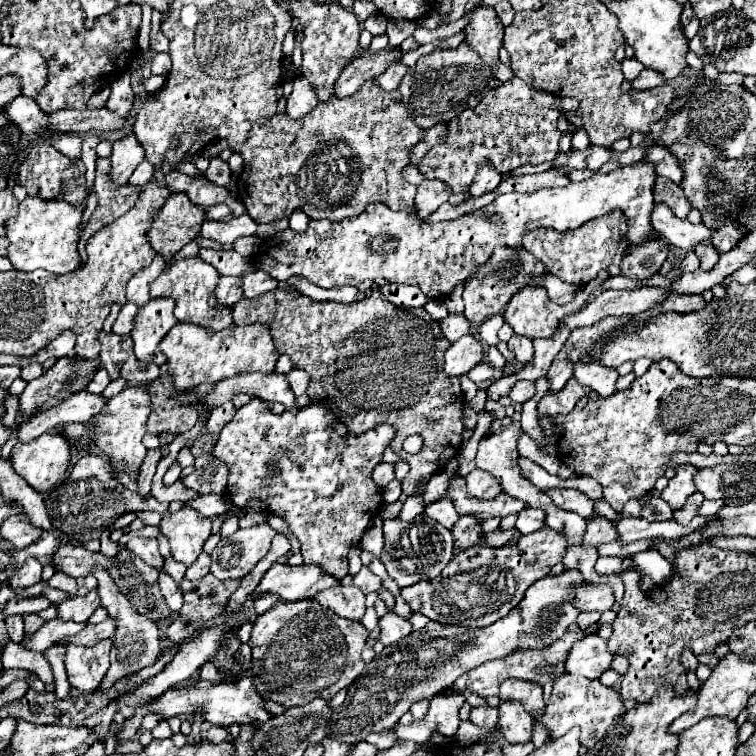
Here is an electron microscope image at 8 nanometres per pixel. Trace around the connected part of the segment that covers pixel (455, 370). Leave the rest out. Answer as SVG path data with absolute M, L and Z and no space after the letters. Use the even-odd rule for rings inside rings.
M463 336L451 344L445 352L445 372L449 376L461 376L483 362L485 350L475 336Z

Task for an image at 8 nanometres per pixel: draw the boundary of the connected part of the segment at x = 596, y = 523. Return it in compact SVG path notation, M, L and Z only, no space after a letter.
M595 518L587 522L585 546L599 546L605 542L617 542L617 532L613 532L613 524L607 518Z

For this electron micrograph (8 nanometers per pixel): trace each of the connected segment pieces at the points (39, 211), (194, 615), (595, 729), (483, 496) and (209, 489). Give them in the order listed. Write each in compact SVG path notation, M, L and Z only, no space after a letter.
M25 198L19 204L19 216L11 218L7 224L9 238L9 254L7 258L13 262L17 270L31 272L43 268L55 274L69 274L81 266L81 256L77 252L77 244L81 238L85 204L69 204L65 200L43 200L43 198Z
M207 574L195 582L183 578L181 592L185 604L181 608L181 616L185 616L187 622L199 620L201 630L201 620L211 620L215 616L221 616L221 612L225 612L229 598L237 590L237 586L239 580L219 580L213 574Z
M561 676L555 680L555 688L551 692L551 698L547 700L547 708L543 716L535 716L535 722L547 728L551 738L561 738L565 732L569 732L573 726L581 728L579 744L585 748L593 748L597 740L601 740L607 732L607 728L625 712L619 692L613 688L605 688L599 680L589 680L585 676Z
M475 468L467 478L467 490L473 498L479 498L479 500L491 500L495 496L501 494L501 484L497 478L489 476L487 472Z
M211 458L205 466L197 468L197 476L193 472L183 478L185 488L195 490L197 494L223 494L227 486L229 470L217 458Z

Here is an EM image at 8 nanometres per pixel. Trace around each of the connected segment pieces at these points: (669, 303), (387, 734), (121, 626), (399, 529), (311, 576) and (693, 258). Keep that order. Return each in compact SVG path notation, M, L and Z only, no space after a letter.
M669 294L661 304L659 304L659 310L661 312L681 312L681 314L687 314L687 312L697 312L705 306L705 298L701 294Z
M389 728L389 730L383 730L383 732L377 732L377 734L369 734L365 738L369 744L375 744L377 748L385 750L385 748L391 748L397 744L397 736L395 736L395 730Z
M95 568L93 576L99 580L101 606L107 610L109 618L113 618L117 624L117 630L113 634L113 646L111 646L111 668L103 682L103 688L111 688L111 684L115 684L119 678L139 672L145 666L151 666L159 658L159 654L161 654L159 630L157 630L157 624L153 624L151 620L145 620L145 616L135 612L135 608L129 604L129 600L117 590L109 572L105 572L103 568Z
M419 514L411 522L403 520L385 520L383 522L383 538L385 546L381 552L381 562L385 564L389 576L401 586L417 584L417 580L435 578L441 574L441 570L449 564L453 556L453 536L449 530L441 528L435 520L429 520L429 516Z
M273 564L269 572L263 576L259 586L247 596L255 600L263 594L279 594L287 602L311 598L321 590L337 586L339 580L333 576L325 576L317 566L289 566L289 564Z
M690 252L688 254L689 255L686 255L686 257L681 262L680 267L675 268L674 272L676 274L681 274L685 272L693 272L697 268L699 268L700 262L697 255L694 252Z

